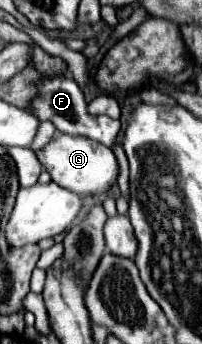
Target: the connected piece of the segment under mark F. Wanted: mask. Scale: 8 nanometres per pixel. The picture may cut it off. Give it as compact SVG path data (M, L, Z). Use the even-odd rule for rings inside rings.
M65 77L65 79L51 79L51 81L43 81L39 83L39 95L37 99L33 101L33 113L37 115L37 119L41 121L51 121L55 123L55 127L61 131L61 133L67 133L67 135L81 135L81 137L87 137L87 139L93 139L93 141L99 141L103 143L105 147L113 147L119 131L121 131L121 121L115 121L111 117L93 117L87 113L87 103L85 103L85 97L83 97L83 91L79 89L79 85L71 79L71 77Z

